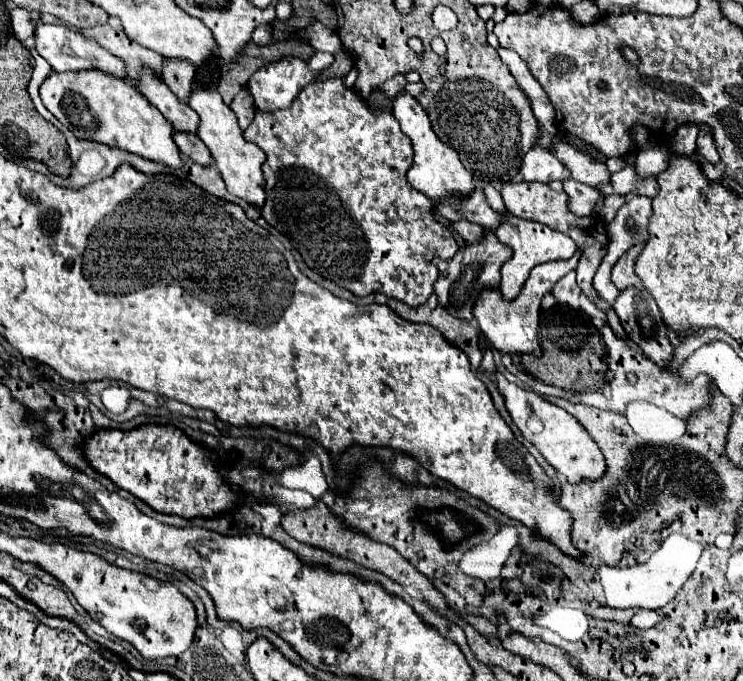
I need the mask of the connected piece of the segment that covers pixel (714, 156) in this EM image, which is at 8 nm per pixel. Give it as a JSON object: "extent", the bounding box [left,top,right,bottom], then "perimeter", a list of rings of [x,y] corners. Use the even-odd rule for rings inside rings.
{"extent":[697,126,719,164],"perimeter":[[[707,126],[699,128],[699,138],[697,138],[697,152],[711,164],[719,164],[719,154],[711,136],[711,130]]]}

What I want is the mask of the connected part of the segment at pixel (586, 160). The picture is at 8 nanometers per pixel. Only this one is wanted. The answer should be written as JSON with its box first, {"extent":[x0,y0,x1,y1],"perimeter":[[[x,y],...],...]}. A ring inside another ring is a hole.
{"extent":[553,140,611,186],"perimeter":[[[555,140],[553,144],[553,154],[567,164],[571,178],[577,182],[583,182],[587,186],[601,186],[601,184],[609,184],[611,182],[611,174],[607,170],[607,166],[579,150],[575,150],[573,146]]]}

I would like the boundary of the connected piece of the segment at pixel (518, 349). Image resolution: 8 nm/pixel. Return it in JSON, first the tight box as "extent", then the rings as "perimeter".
{"extent":[475,250,581,354],"perimeter":[[[577,250],[569,260],[545,262],[545,264],[535,266],[533,272],[529,274],[523,290],[511,302],[503,300],[503,296],[499,296],[497,290],[495,292],[483,292],[483,296],[479,296],[479,304],[475,304],[475,320],[495,350],[499,350],[503,354],[539,354],[537,328],[539,328],[541,300],[547,292],[551,292],[553,284],[561,276],[565,276],[567,272],[577,268],[579,258],[581,258],[581,250]]]}

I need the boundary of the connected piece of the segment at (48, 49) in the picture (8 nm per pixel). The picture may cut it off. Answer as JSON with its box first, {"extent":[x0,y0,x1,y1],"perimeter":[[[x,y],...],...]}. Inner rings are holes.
{"extent":[35,24,127,80],"perimeter":[[[39,24],[35,30],[35,40],[37,40],[37,52],[51,64],[55,72],[69,72],[69,70],[101,70],[105,74],[117,76],[121,80],[127,80],[127,68],[121,58],[115,54],[107,52],[103,46],[99,46],[93,38],[85,38],[81,32],[59,24],[59,26],[49,26],[49,24]]]}

